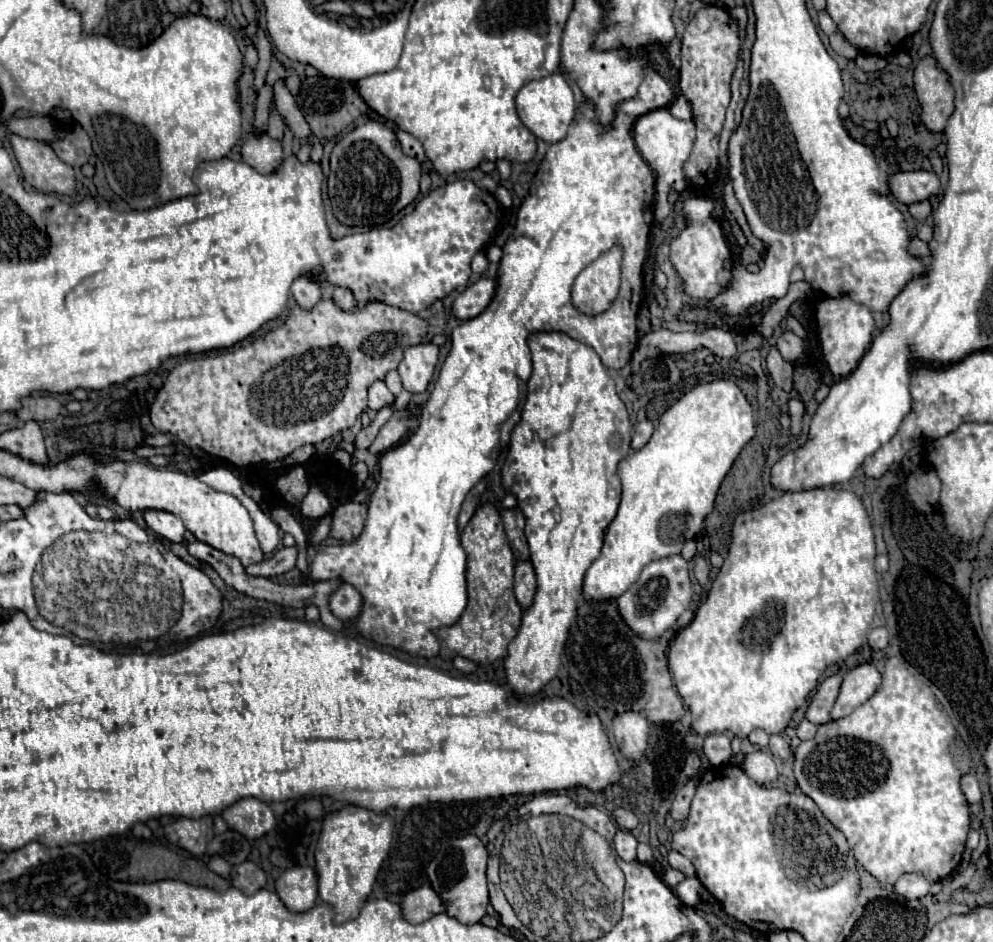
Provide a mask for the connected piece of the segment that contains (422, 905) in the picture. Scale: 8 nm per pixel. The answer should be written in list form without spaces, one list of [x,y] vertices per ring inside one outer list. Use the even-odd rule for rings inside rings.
[[[423,884],[421,888],[409,892],[401,900],[401,908],[403,908],[403,916],[409,922],[419,924],[439,912],[445,912],[445,902],[441,900],[441,896],[437,896],[437,892],[433,892],[429,884]]]

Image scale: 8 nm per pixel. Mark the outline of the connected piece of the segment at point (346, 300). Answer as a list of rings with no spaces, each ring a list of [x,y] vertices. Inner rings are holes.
[[[335,287],[332,298],[345,311],[354,309],[357,304],[351,290],[343,287]]]

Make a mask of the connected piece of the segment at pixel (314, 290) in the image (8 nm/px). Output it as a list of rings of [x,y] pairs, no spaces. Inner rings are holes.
[[[301,276],[293,282],[291,286],[291,294],[295,298],[295,302],[303,308],[303,310],[311,310],[319,300],[321,300],[321,288],[319,288],[319,282],[307,278],[307,276]]]

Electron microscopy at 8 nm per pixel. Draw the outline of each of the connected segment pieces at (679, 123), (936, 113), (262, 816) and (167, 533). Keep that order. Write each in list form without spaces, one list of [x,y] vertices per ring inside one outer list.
[[[659,108],[659,110],[643,114],[637,120],[637,124],[633,128],[633,136],[635,136],[635,144],[641,152],[641,156],[649,162],[649,166],[655,170],[655,176],[657,176],[655,216],[657,216],[657,222],[661,222],[667,218],[667,214],[671,210],[671,204],[667,202],[667,194],[671,190],[683,192],[685,188],[689,188],[689,180],[685,180],[685,174],[683,174],[683,164],[687,162],[687,158],[693,150],[693,144],[695,144],[695,124],[691,120],[677,120],[671,116],[667,118],[667,112],[663,112]]]
[[[925,56],[915,66],[915,92],[921,104],[921,120],[931,132],[943,132],[955,104],[955,90],[949,74],[937,66],[933,56]]]
[[[243,798],[223,810],[223,820],[229,828],[241,832],[249,840],[257,840],[275,826],[275,816],[271,808],[257,798]]]
[[[145,510],[145,522],[157,536],[169,542],[183,542],[185,526],[175,514],[163,510]]]

